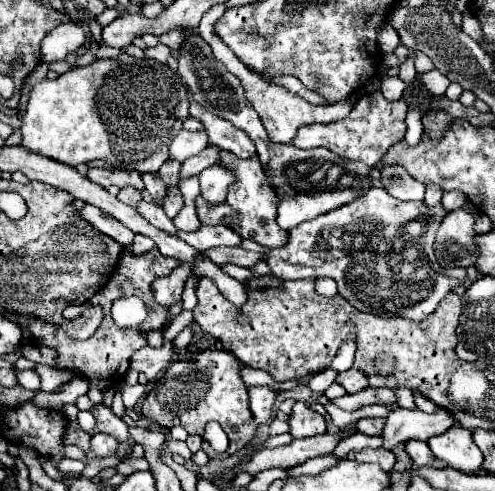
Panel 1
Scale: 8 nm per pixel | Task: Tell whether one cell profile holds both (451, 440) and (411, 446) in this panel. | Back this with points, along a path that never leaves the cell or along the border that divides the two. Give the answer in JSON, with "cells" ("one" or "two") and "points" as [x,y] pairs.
{"cells":"two","points":[[428,442],[428,445],[430,446],[432,453],[434,453],[434,455],[439,460],[446,462],[447,466]]}

